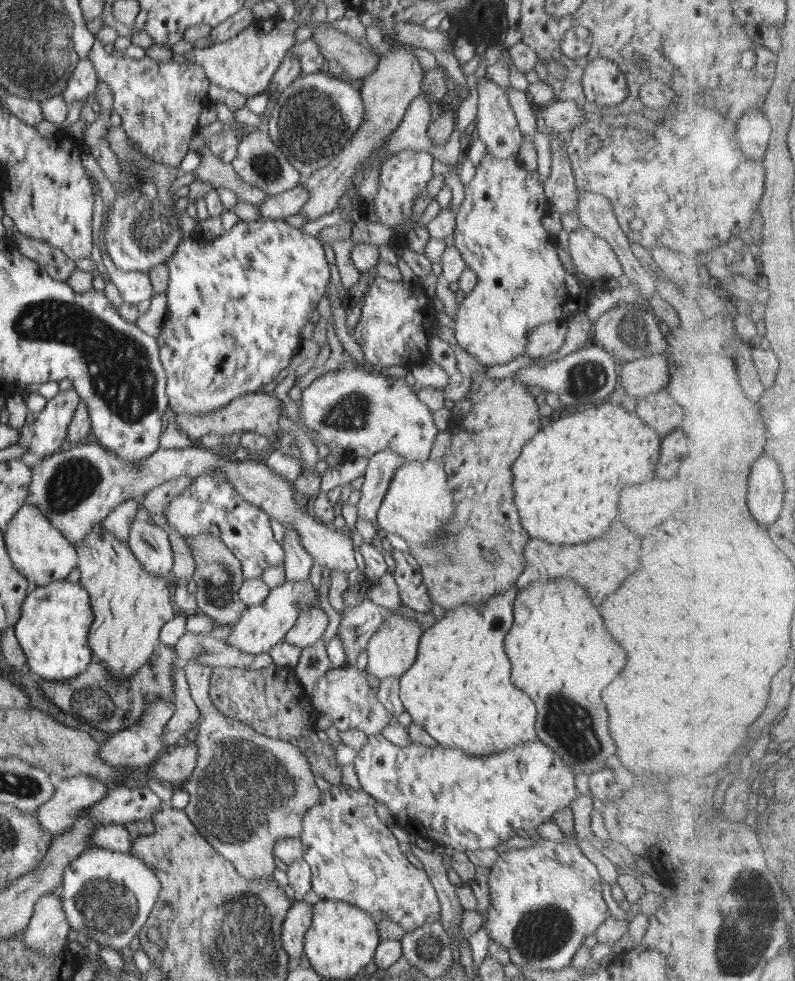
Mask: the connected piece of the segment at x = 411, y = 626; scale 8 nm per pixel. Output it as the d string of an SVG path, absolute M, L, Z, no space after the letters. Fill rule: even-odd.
M390 609L387 620L379 626L374 636L368 641L365 650L368 654L366 671L383 681L390 676L399 678L414 664L420 637L424 630L413 618L408 618L395 609Z

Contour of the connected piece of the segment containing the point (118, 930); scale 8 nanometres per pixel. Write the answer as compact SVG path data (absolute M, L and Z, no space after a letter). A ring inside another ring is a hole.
M86 848L69 865L65 866L62 886L59 890L62 896L60 898L62 909L71 929L86 934L86 937L90 938L91 945L92 940L98 940L100 951L104 944L104 949L112 949L117 955L121 949L130 945L144 927L159 900L161 883L154 871L130 852L120 853L105 848Z

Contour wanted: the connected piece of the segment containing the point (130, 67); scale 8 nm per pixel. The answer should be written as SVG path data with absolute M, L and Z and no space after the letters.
M95 39L88 59L98 73L99 80L103 80L112 89L113 110L120 115L121 127L127 137L134 141L139 150L146 153L151 160L167 166L180 166L180 162L190 148L189 144L192 140L190 136L198 124L200 112L213 106L213 100L208 98L209 81L205 78L204 70L188 61L178 64L173 59L168 62L156 62L150 56L140 60L128 58L122 53L112 56L104 50L104 46L101 40Z

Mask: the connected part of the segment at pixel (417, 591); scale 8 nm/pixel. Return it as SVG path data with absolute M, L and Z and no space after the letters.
M393 550L396 569L393 577L399 588L401 602L416 612L427 613L432 610L433 602L423 581L419 562L408 552Z

